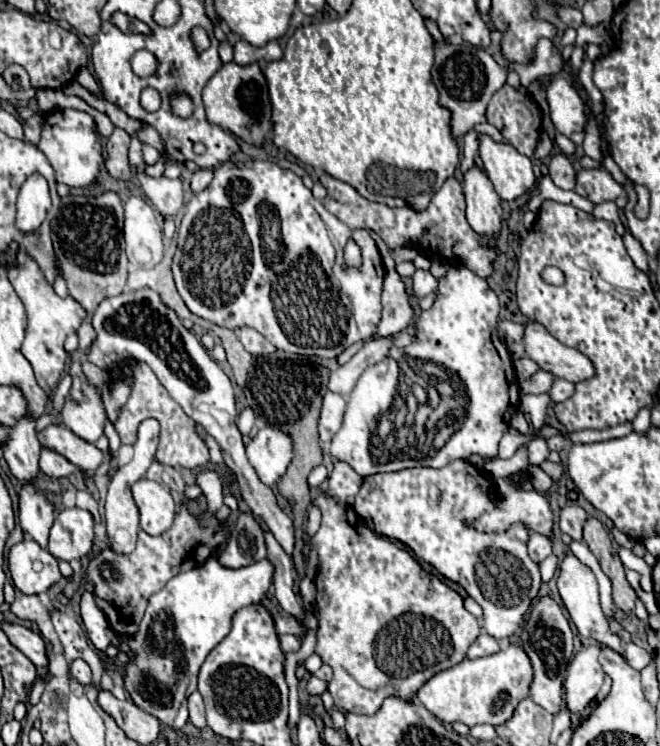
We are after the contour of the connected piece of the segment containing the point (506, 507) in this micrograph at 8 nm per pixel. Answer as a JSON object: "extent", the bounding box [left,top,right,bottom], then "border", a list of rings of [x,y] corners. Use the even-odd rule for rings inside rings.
{"extent":[473,478,553,538],"border":[[[499,478],[495,480],[497,484],[497,510],[481,516],[473,526],[477,530],[489,530],[489,532],[501,532],[507,530],[513,522],[525,522],[527,528],[541,530],[541,534],[549,534],[551,538],[551,528],[553,528],[553,518],[551,518],[551,508],[549,502],[535,490],[529,492],[519,492],[509,478]]]}

